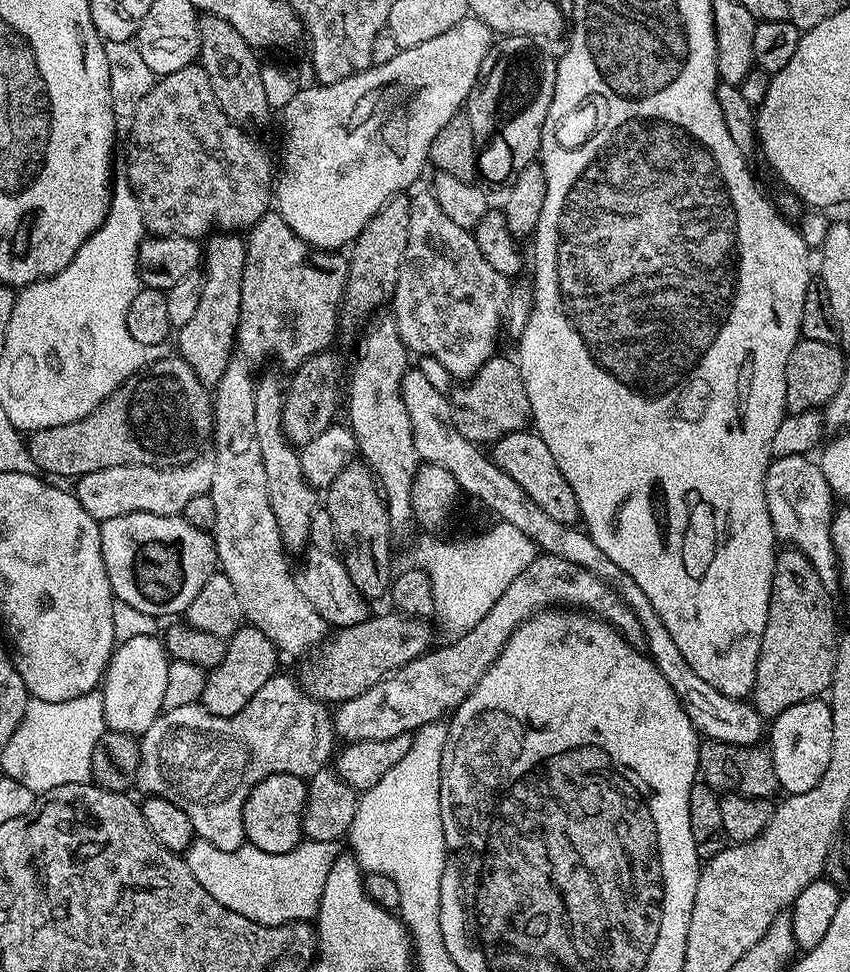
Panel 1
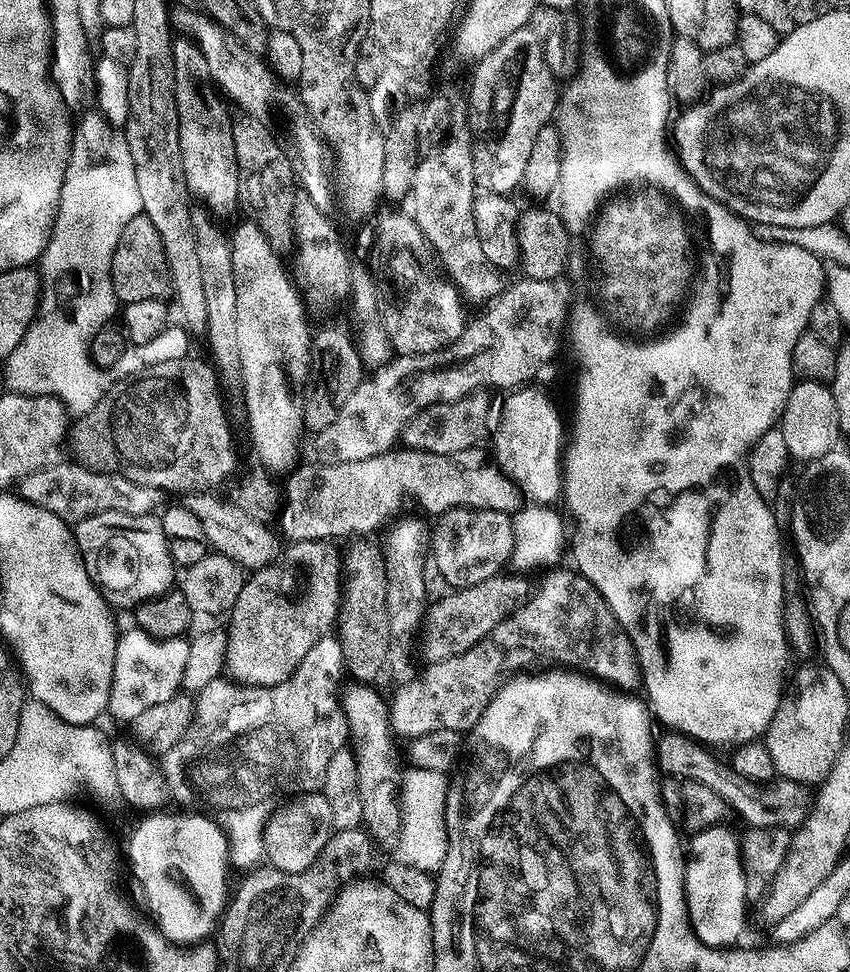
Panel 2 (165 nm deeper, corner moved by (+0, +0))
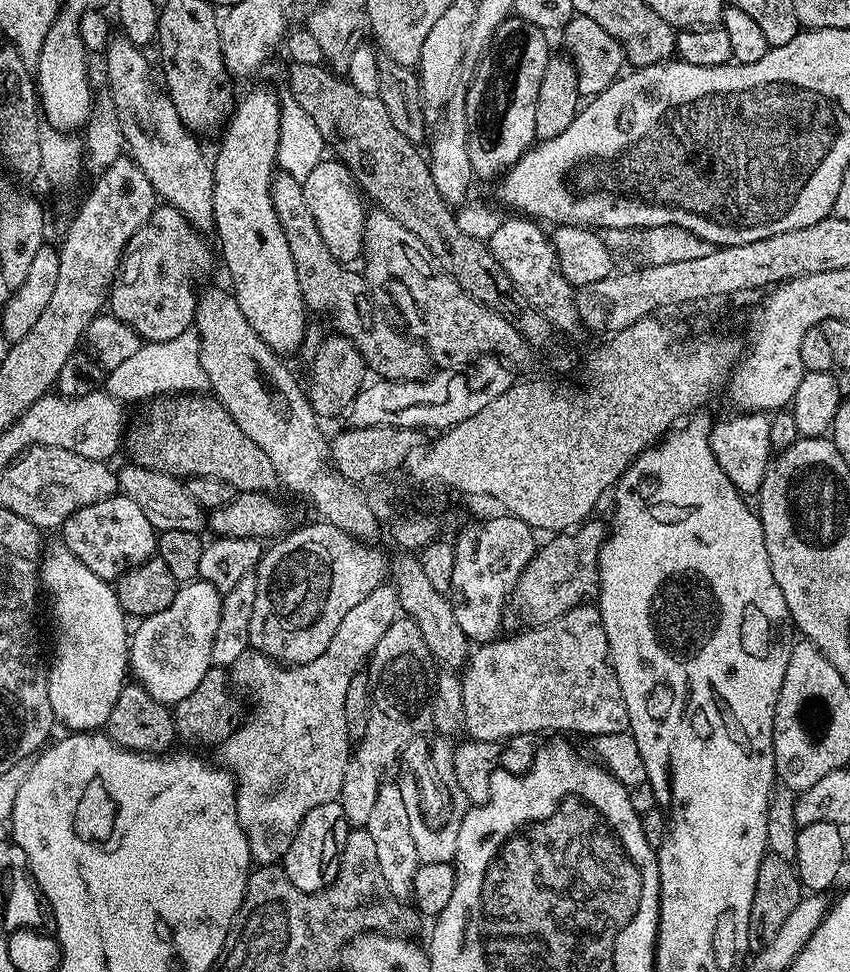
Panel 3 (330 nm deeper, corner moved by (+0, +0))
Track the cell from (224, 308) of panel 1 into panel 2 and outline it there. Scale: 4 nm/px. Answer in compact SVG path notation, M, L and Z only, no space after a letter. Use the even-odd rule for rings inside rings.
M189 38L173 39L172 57L176 71L182 170L186 174L188 191L199 203L201 200L205 204L203 207L213 217L228 216L235 210L236 203L239 205L242 200L240 171L234 154L233 117L228 117L225 97L212 80L210 67L195 41Z

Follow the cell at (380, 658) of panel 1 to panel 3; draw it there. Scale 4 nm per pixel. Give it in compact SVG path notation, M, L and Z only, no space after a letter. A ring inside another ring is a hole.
M596 518L589 519L579 525L575 530L565 530L551 538L545 539L542 546L537 547L533 554L532 561L521 572L517 584L513 588L510 597L511 607L516 607L516 616L520 620L528 620L533 625L554 622L566 610L576 608L580 604L591 601L600 591L600 547L606 539L606 528L596 521Z

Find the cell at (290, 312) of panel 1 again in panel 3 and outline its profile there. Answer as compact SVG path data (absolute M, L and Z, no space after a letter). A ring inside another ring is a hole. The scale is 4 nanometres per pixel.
M323 158L315 166L312 173L302 181L304 195L312 205L314 222L318 222L318 230L322 230L322 238L326 238L326 246L330 246L330 254L338 258L345 266L355 265L361 259L364 250L364 208L365 197L358 187L356 177L335 158Z

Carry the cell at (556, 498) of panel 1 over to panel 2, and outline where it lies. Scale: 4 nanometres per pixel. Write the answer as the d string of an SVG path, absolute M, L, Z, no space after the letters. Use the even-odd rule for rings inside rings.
M401 447L399 450L383 452L382 454L374 454L374 458L362 458L362 462L338 462L337 464L330 464L327 462L315 462L316 464L305 463L303 466L297 467L295 471L287 477L288 480L288 501L283 501L282 511L279 513L278 521L280 520L279 531L283 533L285 537L289 536L289 541L299 542L302 540L323 540L325 542L335 541L335 536L348 536L353 537L355 534L372 534L375 528L383 529L385 525L389 523L388 519L395 514L396 510L400 506L400 499L403 496L416 496L417 500L424 506L428 512L433 512L433 517L440 517L444 512L451 508L489 508L490 510L502 511L509 514L515 514L520 511L522 507L522 488L516 480L508 474L507 471L499 463L487 464L484 461L484 456L480 453L479 447L467 448L461 452L455 452L454 454L436 454L434 452L423 452L421 448L406 448Z

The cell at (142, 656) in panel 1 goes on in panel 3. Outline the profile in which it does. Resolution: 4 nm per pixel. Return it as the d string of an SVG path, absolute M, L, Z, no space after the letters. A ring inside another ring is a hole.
M197 578L177 587L174 602L170 602L166 610L158 610L158 614L143 617L138 632L130 637L128 662L135 683L141 684L152 698L169 706L175 706L189 697L202 682L208 668L213 667L212 650L218 618L222 618L222 593L210 586L210 582Z

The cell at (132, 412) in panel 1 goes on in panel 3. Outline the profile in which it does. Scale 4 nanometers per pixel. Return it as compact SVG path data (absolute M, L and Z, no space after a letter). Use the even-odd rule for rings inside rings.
M173 394L160 395L149 403L148 409L129 423L126 428L126 452L130 455L131 463L143 468L153 468L156 472L165 472L177 478L193 476L209 476L222 478L222 482L230 482L237 493L267 492L277 487L278 481L274 474L274 466L270 466L270 458L257 446L250 442L242 430L238 430L238 422L230 418L230 414L220 405L220 401L211 394Z

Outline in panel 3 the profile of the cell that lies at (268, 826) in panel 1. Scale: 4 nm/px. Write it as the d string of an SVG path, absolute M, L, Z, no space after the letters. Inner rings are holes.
M336 800L326 802L322 806L314 806L302 818L290 848L286 850L282 867L286 878L298 886L303 892L321 892L326 886L324 867L328 864L328 876L335 878L340 869L340 852L348 837L350 825L342 806Z

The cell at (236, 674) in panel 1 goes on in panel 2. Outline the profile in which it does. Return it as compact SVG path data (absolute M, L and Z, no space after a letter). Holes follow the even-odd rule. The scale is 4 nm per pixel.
M302 540L293 543L289 552L287 549L286 558L277 563L268 564L265 568L255 569L245 579L242 586L242 594L238 594L238 602L234 602L232 611L227 617L227 620L229 619L228 624L226 623L226 631L228 633L226 672L235 683L246 684L249 688L265 688L266 686L274 686L278 682L286 682L286 678L290 678L290 674L294 674L294 670L300 665L302 658L306 658L306 654L310 654L310 650L322 637L329 635L333 631L340 614L340 597L342 595L342 556L339 551L336 553L336 546L335 543L323 540Z

